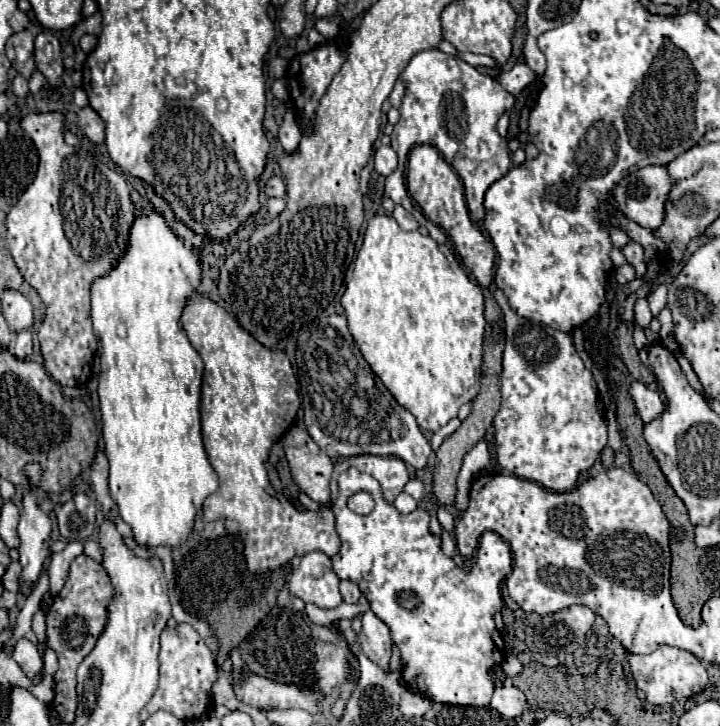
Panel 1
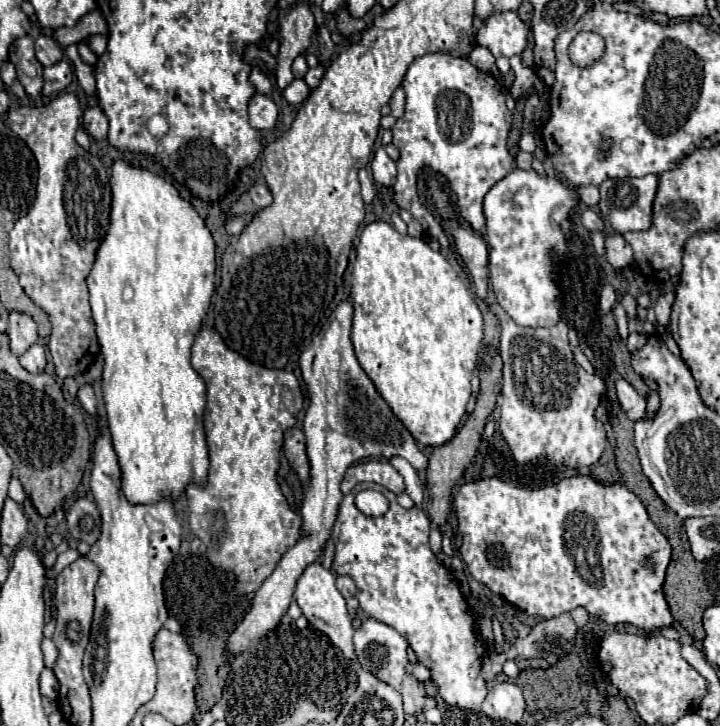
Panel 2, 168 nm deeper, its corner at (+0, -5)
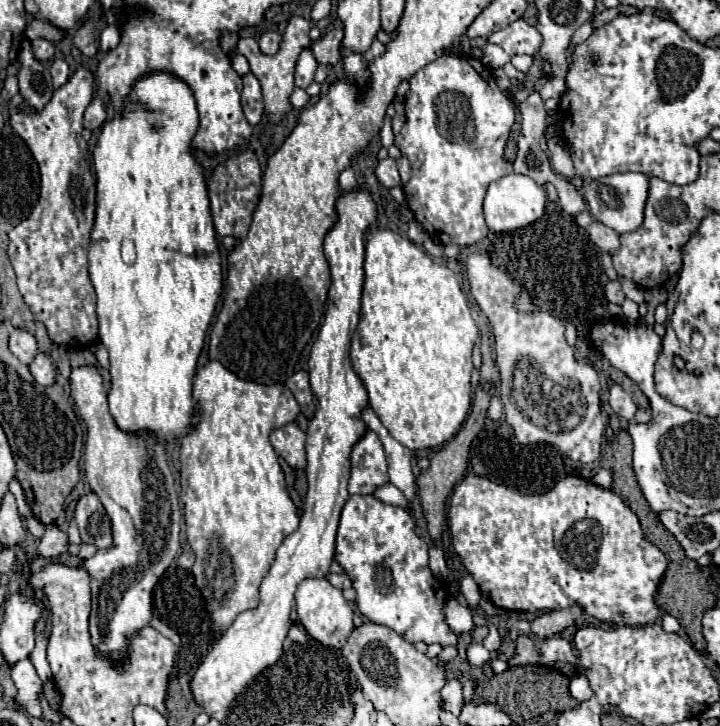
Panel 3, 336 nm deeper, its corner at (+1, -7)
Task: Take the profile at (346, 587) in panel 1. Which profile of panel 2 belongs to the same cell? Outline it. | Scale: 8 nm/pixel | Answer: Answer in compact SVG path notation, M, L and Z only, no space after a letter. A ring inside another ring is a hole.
M337 576L337 590L339 590L345 598L351 598L351 596L357 594L355 582L353 582L349 576Z

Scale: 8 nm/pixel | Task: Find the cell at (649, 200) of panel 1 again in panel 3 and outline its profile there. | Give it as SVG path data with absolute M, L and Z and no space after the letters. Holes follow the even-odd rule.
M624 172L624 174L612 174L612 176L606 176L600 180L592 180L586 186L584 198L588 202L588 212L596 222L606 224L608 228L616 230L618 234L626 234L626 232L634 232L636 228L642 226L648 188L650 188L650 184L644 174Z

